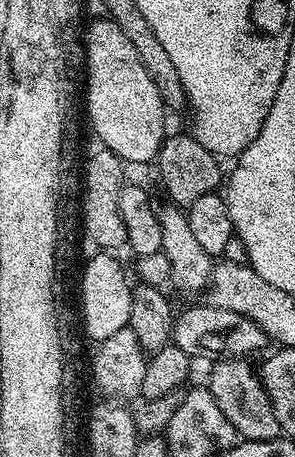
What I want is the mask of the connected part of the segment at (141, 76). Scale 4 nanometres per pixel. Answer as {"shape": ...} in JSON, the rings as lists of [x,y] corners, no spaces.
{"shape":[[[106,16],[86,27],[86,40],[87,114],[96,136],[124,163],[154,163],[165,137],[165,107],[153,80],[149,80],[149,72],[145,72],[145,64],[141,64],[141,56],[137,56],[137,48],[133,48],[129,36],[121,32],[116,22]]]}

